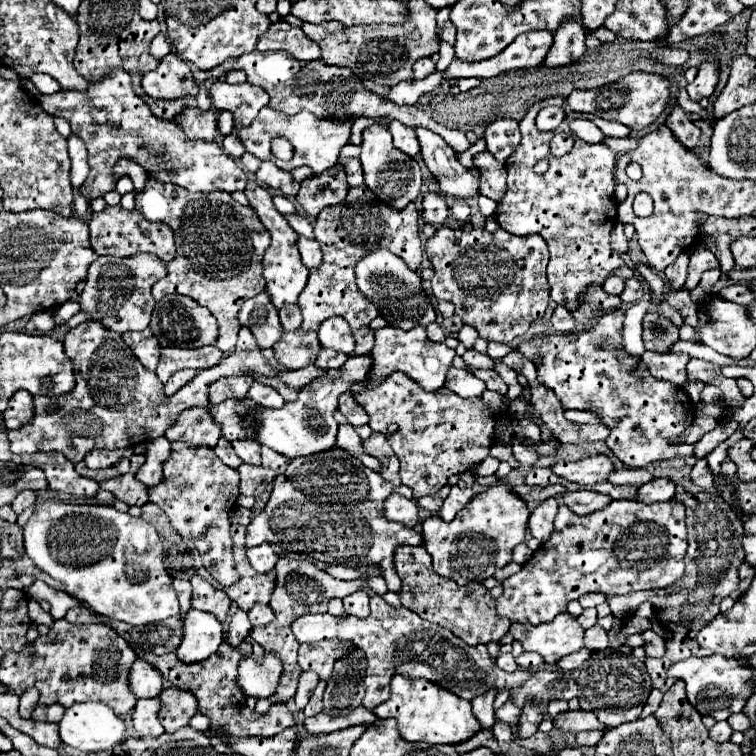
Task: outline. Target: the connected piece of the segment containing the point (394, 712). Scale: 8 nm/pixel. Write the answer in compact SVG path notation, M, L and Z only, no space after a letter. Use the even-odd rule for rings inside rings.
M395 675L391 679L391 699L385 701L375 709L375 715L379 719L397 719L399 733L403 733L405 741L427 741L427 743L449 743L457 745L467 739L471 739L475 733L481 731L479 721L471 713L471 703L463 701L461 697L455 697L451 691L431 685L423 679L405 679L401 675Z

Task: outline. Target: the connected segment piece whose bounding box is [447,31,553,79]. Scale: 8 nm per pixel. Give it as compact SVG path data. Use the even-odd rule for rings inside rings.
M531 31L519 35L499 57L479 61L479 63L465 63L465 61L453 61L447 67L447 77L477 77L477 79L487 79L501 75L511 69L525 69L525 67L537 67L549 47L553 43L553 33L551 31Z

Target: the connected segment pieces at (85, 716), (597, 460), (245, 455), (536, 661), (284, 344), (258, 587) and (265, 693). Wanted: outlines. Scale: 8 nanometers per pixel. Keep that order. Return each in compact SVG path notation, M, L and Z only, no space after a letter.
M75 703L59 721L59 737L79 751L113 749L127 737L125 723L103 703Z
M593 455L581 461L557 461L551 465L551 471L577 485L593 485L607 481L607 475L613 471L613 463L605 455Z
M233 441L233 449L245 463L261 465L261 455L259 455L261 445L257 441Z
M521 653L521 655L517 657L517 665L519 665L521 669L533 671L533 669L539 669L539 667L543 665L543 657L539 657L537 653Z
M303 329L283 333L283 337L273 345L275 361L287 371L295 371L309 363L315 363L319 351L321 343L317 339L317 333Z
M245 571L239 585L223 587L231 601L235 601L243 611L249 611L257 603L269 603L275 589L275 571L259 575L255 571Z
M277 657L277 667L259 667L259 665L239 665L235 683L245 697L267 699L279 687L279 677L283 673L283 663Z

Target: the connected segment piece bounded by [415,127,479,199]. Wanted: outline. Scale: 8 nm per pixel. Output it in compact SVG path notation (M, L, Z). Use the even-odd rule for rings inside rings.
M423 127L415 129L425 165L439 181L439 191L451 199L471 199L479 189L479 171L467 171L459 161L457 153L433 131Z

